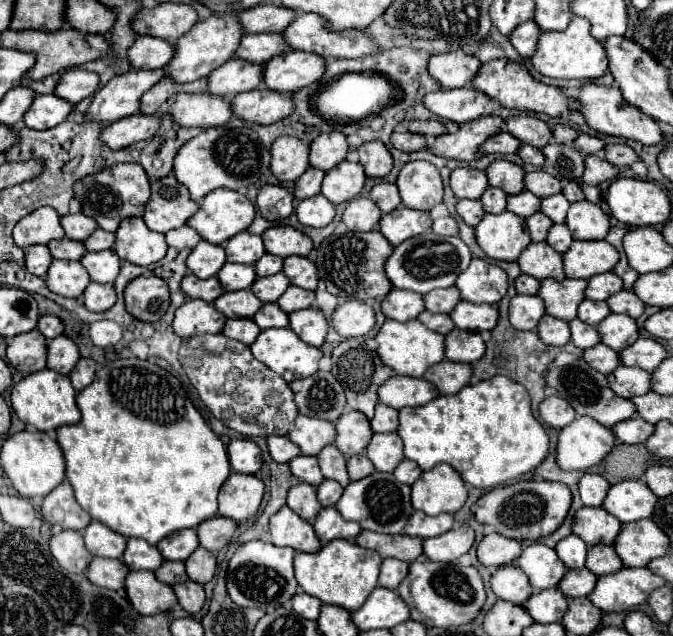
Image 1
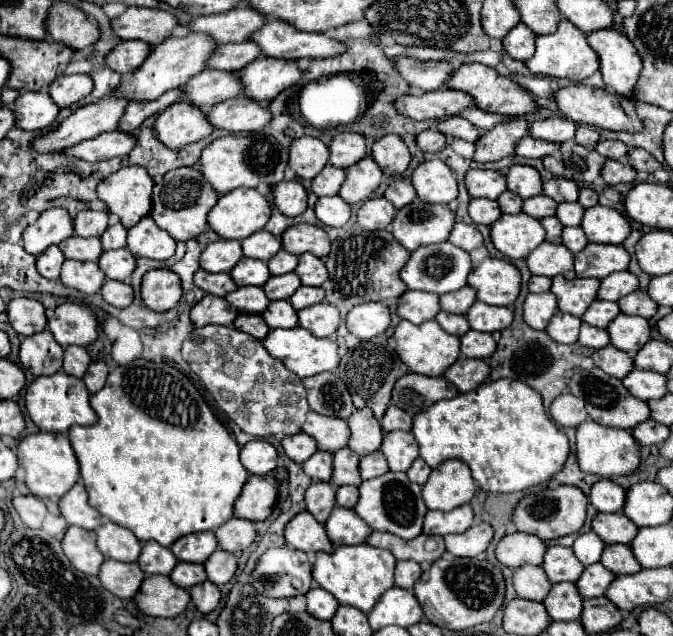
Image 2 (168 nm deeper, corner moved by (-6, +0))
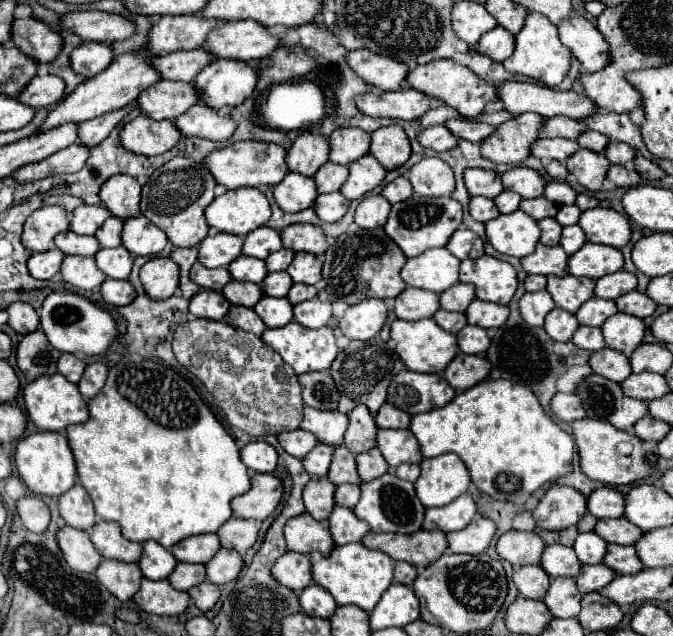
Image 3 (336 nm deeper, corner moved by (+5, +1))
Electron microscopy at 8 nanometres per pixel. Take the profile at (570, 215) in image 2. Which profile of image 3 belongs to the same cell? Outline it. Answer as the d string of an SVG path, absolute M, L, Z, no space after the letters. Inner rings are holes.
M564 205L564 207L560 207L558 209L558 215L556 215L556 221L560 223L560 225L576 225L578 223L578 219L580 219L580 209L576 207L576 205Z

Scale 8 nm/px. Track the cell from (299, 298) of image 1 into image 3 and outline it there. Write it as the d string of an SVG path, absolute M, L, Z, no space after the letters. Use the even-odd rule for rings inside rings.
M296 283L292 285L292 289L288 291L288 301L292 305L298 305L302 301L308 301L308 299L314 299L316 297L316 287L312 285L304 285L304 283Z

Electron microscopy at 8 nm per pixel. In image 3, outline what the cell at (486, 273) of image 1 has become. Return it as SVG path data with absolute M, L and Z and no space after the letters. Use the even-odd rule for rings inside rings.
M482 255L474 261L462 261L460 281L472 283L476 287L478 299L500 305L508 305L518 287L514 267L490 255Z

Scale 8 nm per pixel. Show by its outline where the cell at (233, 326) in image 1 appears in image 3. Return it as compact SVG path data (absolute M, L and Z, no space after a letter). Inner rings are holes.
M232 305L228 315L224 317L224 321L230 323L232 327L238 327L238 329L244 329L244 331L250 331L250 333L256 333L256 335L262 335L266 331L264 321L256 315L254 309L248 309L248 307Z

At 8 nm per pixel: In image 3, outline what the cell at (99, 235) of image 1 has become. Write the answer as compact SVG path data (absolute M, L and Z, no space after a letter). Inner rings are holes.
M108 217L104 225L96 231L96 239L100 241L100 247L120 247L122 245L122 227L124 227L122 219Z

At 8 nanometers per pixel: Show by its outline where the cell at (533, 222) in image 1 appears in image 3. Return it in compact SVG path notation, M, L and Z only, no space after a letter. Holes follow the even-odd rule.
M542 219L542 221L538 221L538 225L542 229L540 243L544 243L544 245L558 245L560 243L562 227L558 225L556 219Z

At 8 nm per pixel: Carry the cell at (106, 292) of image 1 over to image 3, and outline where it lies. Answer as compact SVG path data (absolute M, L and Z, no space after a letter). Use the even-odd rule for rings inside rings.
M106 279L102 283L102 299L108 303L108 305L128 305L136 299L136 289L132 287L132 283L128 279L124 281L116 281L116 279Z

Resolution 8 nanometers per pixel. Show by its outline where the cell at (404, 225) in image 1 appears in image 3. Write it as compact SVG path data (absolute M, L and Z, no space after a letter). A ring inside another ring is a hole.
M412 195L410 199L392 205L384 231L396 241L396 245L404 251L406 257L418 257L428 249L446 247L448 239L460 227L460 223L462 223L462 205L456 199Z

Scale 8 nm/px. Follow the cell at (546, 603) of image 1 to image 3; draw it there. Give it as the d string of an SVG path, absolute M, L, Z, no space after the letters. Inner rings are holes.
M556 577L552 579L544 603L554 617L578 617L580 599L582 593L576 589L576 581L572 577Z

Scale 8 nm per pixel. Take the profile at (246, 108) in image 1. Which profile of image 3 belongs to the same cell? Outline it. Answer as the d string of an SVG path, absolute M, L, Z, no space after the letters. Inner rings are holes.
M202 103L192 105L188 113L176 117L174 125L184 137L202 137L210 141L226 141L236 131L236 123L228 115Z

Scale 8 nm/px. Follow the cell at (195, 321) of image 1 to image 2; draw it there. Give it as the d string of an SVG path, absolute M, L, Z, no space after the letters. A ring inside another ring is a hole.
M205 296L191 308L191 324L195 328L207 326L207 324L219 324L219 326L231 326L239 312L235 312L225 298L217 296Z

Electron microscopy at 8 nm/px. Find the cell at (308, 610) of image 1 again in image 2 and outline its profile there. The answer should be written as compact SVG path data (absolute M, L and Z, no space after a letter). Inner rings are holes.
M311 588L307 592L307 612L319 620L331 620L337 606L339 602L335 602L335 598L323 588Z

